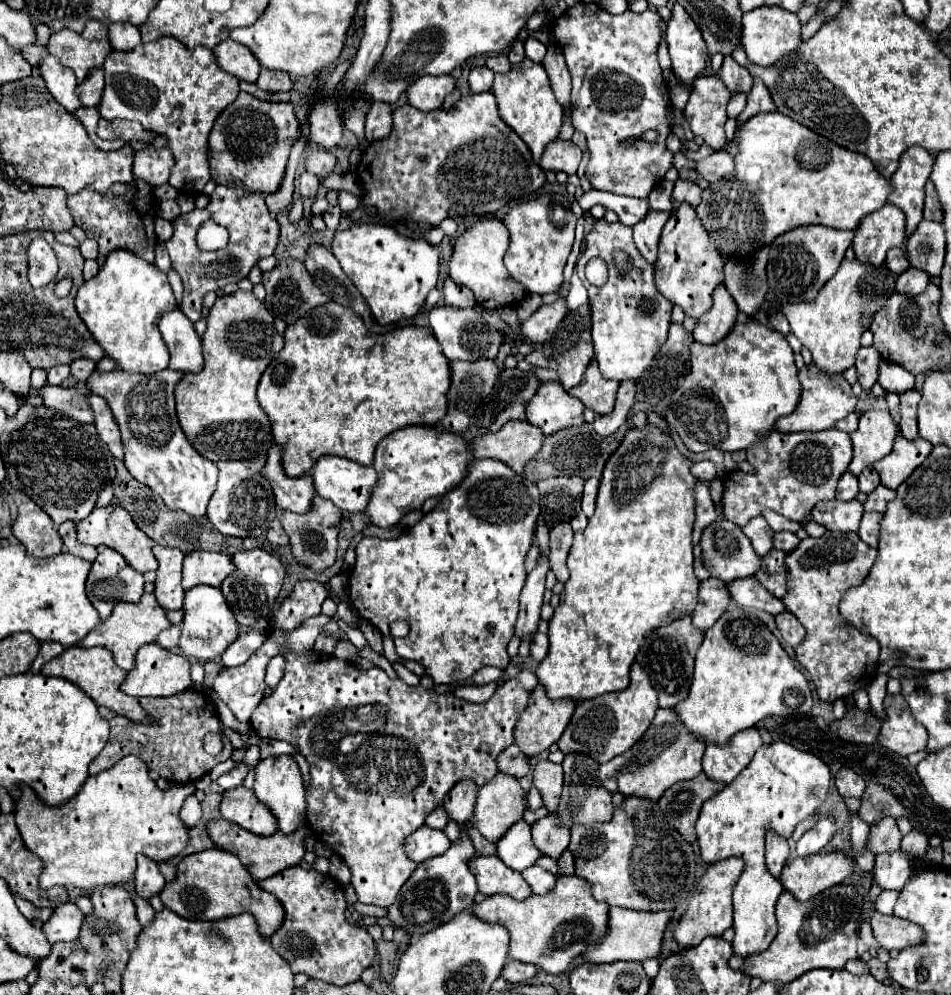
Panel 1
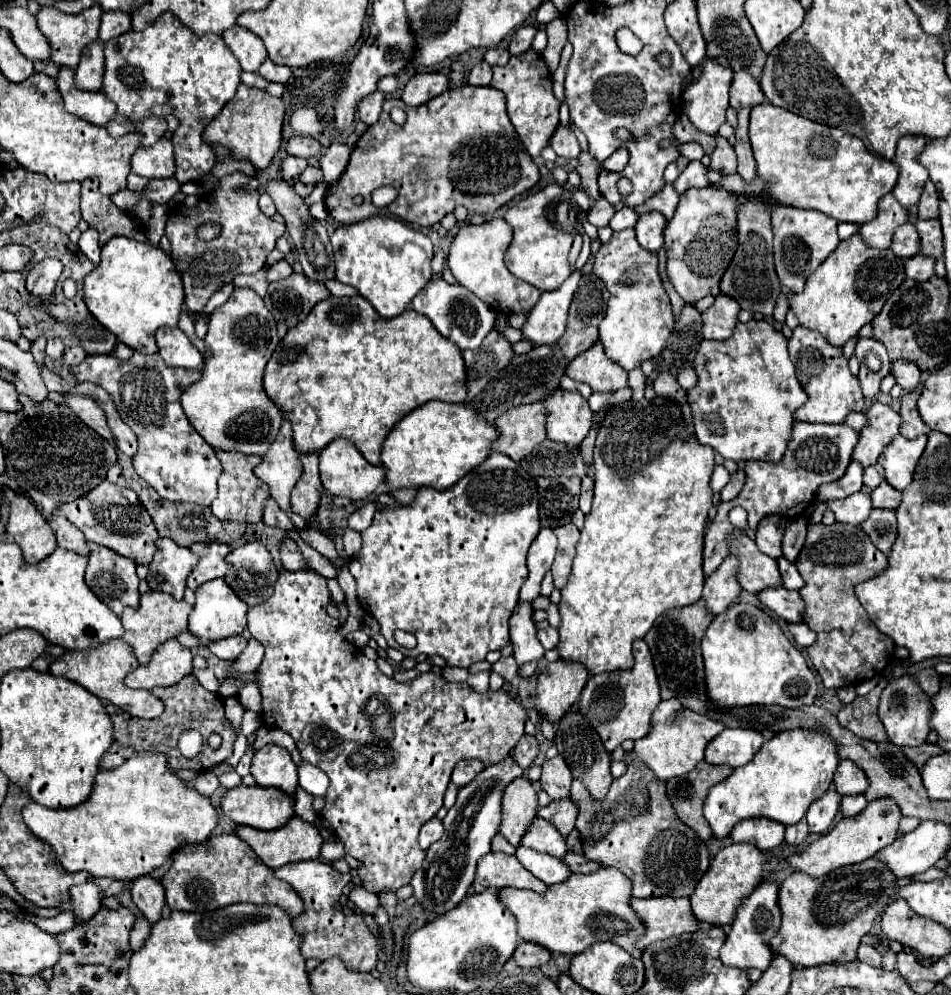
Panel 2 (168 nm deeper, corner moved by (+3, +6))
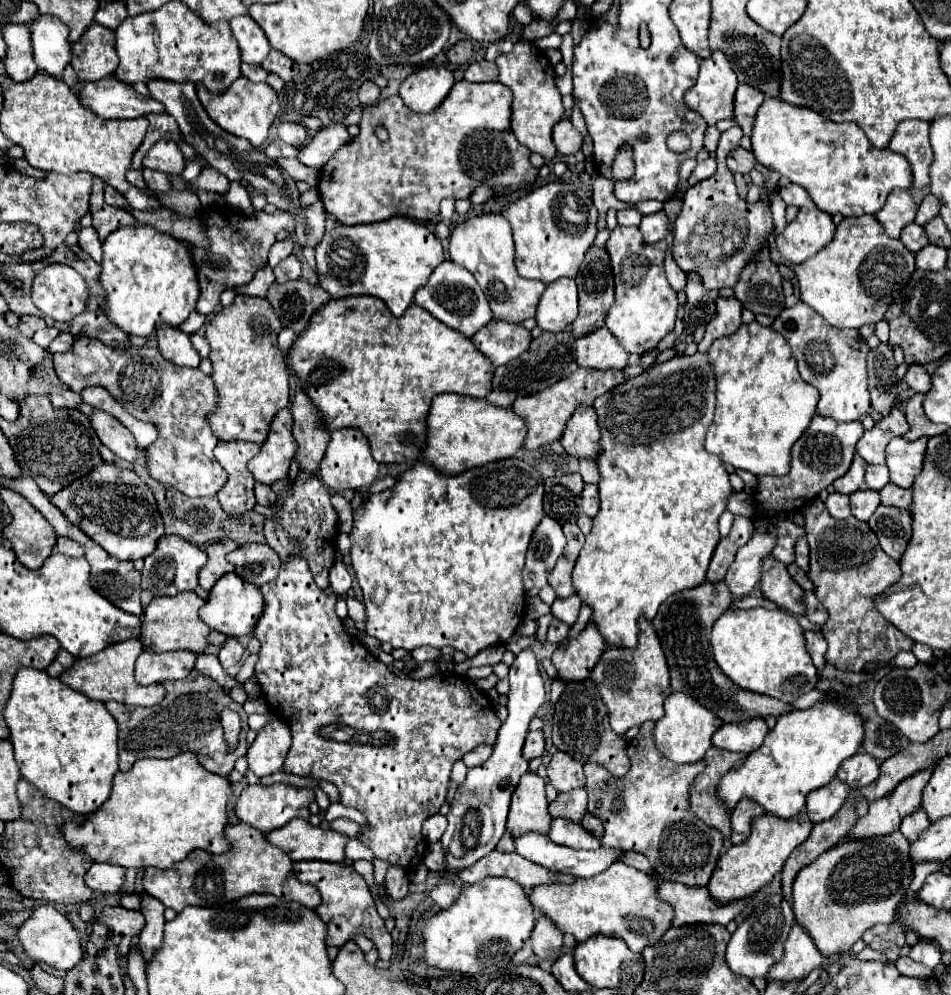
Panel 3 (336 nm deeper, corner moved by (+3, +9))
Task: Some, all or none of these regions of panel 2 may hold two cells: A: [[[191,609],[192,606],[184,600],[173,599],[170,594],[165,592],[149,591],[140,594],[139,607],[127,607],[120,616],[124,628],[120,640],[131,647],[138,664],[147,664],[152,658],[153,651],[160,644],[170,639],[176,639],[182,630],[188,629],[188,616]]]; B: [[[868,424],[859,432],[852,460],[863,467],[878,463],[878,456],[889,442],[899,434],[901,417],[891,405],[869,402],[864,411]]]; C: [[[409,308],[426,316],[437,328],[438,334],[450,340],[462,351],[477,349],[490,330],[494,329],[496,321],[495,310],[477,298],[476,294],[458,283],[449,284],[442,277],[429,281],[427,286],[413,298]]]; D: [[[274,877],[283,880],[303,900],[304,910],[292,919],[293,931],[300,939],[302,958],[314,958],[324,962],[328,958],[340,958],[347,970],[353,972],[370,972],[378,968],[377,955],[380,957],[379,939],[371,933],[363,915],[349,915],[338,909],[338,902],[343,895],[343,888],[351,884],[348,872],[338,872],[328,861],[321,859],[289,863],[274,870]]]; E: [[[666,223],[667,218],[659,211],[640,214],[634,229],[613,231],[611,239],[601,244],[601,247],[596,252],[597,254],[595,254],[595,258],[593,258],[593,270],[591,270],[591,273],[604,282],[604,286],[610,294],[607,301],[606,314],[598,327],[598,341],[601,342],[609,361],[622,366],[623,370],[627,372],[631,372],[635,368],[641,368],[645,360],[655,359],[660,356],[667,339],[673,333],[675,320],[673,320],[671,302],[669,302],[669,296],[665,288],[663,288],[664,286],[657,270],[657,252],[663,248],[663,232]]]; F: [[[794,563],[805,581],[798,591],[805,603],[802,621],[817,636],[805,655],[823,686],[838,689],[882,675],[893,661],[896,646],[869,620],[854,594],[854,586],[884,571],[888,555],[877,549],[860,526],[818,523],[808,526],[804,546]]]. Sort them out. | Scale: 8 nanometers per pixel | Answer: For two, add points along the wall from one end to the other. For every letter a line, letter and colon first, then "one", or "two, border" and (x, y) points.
A: one
B: one
C: one
D: one
E: two, border (634, 229), (636, 241), (644, 249), (656, 253)
F: one

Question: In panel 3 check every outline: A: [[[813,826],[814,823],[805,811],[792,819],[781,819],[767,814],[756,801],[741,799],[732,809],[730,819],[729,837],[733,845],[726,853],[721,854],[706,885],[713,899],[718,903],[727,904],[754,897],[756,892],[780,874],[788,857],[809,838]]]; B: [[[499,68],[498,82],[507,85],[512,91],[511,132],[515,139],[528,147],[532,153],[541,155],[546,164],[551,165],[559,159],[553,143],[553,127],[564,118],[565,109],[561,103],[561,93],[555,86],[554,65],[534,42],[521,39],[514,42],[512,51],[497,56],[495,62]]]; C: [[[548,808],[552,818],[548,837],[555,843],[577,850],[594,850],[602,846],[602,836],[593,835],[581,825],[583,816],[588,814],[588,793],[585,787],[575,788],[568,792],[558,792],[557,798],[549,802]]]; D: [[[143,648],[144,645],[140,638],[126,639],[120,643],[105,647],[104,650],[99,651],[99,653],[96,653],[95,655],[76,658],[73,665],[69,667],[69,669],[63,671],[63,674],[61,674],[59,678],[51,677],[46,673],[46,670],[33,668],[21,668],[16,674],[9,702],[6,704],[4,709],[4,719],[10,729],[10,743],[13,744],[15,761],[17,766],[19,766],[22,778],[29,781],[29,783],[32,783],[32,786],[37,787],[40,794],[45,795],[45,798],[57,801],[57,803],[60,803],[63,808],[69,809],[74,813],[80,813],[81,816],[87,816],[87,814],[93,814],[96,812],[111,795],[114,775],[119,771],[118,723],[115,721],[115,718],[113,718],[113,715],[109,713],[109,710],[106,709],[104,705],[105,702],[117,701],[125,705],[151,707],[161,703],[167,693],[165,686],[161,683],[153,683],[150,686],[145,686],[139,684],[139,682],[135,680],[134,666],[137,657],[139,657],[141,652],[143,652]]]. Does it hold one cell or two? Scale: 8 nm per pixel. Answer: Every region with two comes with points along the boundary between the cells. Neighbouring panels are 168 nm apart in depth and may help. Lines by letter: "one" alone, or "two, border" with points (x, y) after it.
A: two, border (765, 812), (757, 815), (751, 821), (749, 834), (740, 842), (733, 844)
B: one
C: two, border (552, 818), (564, 817), (580, 822)
D: two, border (58, 678), (90, 698), (104, 703)

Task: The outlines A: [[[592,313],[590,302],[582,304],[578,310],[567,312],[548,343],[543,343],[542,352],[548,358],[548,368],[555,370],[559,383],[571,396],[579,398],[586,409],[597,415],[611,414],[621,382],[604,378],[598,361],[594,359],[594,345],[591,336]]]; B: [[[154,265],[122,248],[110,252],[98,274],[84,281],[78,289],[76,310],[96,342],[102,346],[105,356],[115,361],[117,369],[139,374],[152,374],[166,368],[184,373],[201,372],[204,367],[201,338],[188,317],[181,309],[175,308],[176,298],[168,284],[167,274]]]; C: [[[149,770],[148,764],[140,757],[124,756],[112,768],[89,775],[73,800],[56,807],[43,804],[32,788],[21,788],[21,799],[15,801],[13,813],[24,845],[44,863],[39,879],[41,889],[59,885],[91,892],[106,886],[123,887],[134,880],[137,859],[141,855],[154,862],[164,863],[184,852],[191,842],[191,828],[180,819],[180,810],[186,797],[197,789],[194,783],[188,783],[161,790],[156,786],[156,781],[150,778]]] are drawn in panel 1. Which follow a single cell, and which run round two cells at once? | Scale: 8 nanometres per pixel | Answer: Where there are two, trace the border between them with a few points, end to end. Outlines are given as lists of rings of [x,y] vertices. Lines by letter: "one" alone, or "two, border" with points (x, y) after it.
A: two, border (593, 358), (585, 367), (580, 381), (566, 390)
B: two, border (174, 306), (157, 323), (163, 342), (168, 350), (168, 367)
C: one

